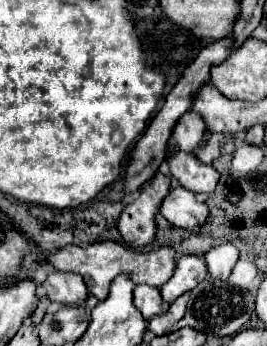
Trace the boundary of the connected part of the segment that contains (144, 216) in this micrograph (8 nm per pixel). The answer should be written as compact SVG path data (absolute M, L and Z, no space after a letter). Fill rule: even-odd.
M158 172L150 180L150 184L142 186L140 196L124 208L118 220L118 230L130 248L138 250L154 242L156 214L168 192L170 192L170 176Z

